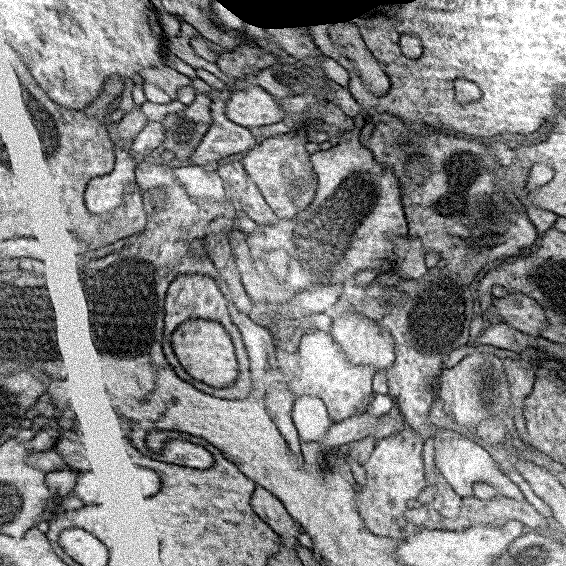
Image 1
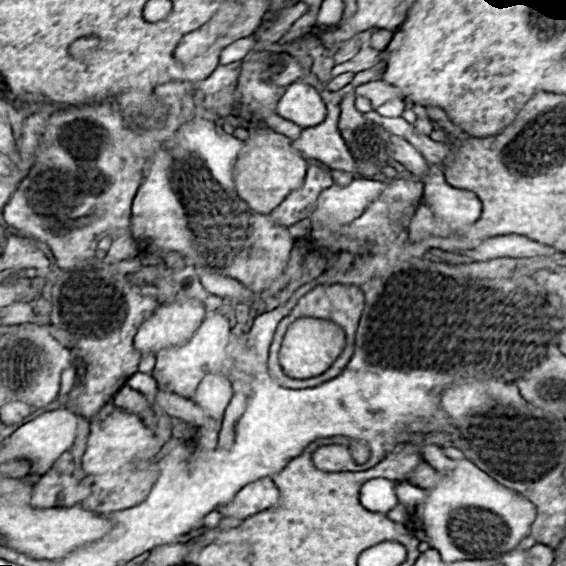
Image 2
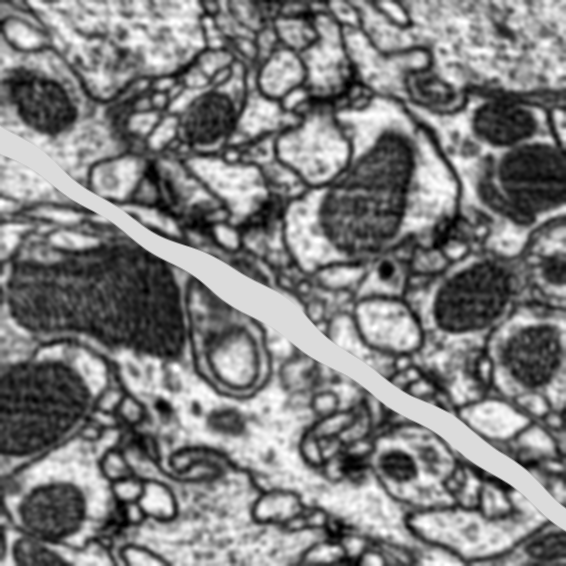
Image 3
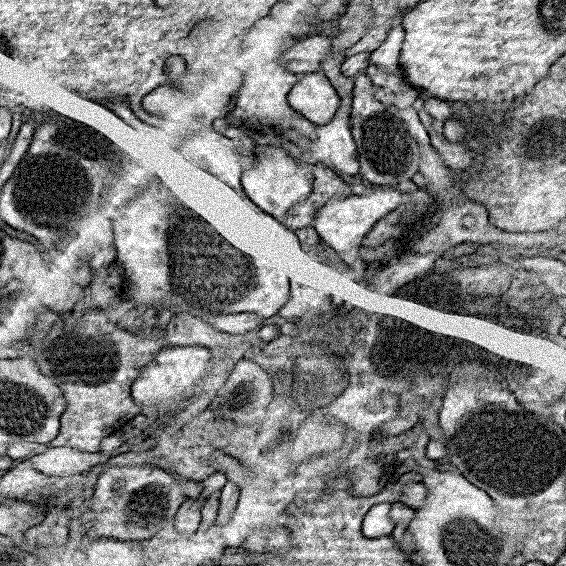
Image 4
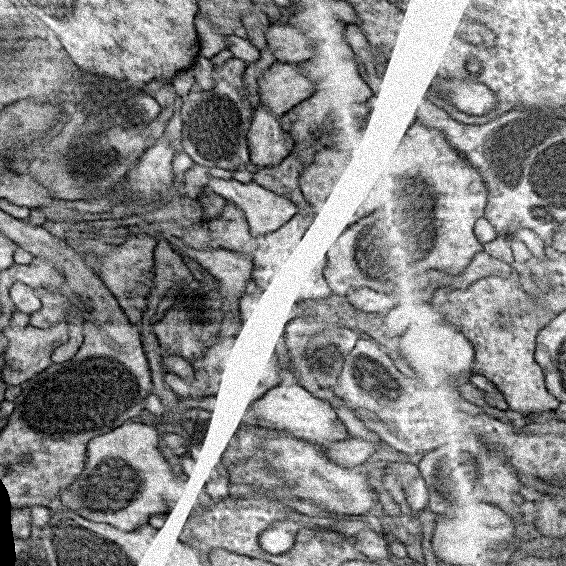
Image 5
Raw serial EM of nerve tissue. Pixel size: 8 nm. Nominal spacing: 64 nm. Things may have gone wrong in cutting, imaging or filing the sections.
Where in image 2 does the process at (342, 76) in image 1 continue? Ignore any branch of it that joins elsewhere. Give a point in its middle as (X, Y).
(234, 52)

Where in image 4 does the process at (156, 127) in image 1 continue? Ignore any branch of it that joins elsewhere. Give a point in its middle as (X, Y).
(435, 176)

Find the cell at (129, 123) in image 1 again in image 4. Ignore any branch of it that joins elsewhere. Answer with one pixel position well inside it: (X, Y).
(456, 158)

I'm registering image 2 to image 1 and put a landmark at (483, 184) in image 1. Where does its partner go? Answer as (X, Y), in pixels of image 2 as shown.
(61, 159)

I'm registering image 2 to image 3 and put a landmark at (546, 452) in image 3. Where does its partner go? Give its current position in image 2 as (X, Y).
(2, 461)

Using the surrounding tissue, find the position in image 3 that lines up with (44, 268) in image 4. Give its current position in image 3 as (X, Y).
(534, 240)

